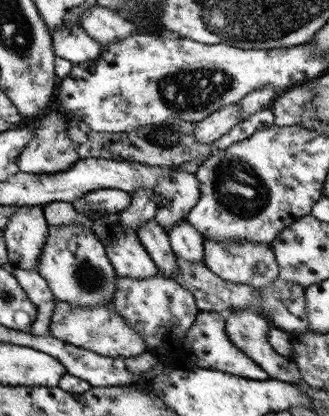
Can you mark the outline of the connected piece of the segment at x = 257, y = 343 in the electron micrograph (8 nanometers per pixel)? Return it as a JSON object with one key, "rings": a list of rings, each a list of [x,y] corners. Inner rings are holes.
{"rings":[[[234,309],[227,312],[228,314],[223,316],[223,329],[229,341],[239,351],[242,351],[249,359],[252,359],[270,378],[287,383],[293,380],[301,380],[295,363],[290,361],[288,357],[275,353],[273,348],[268,344],[267,336],[271,325],[265,317],[261,317],[261,315],[250,312],[249,310]]]}

